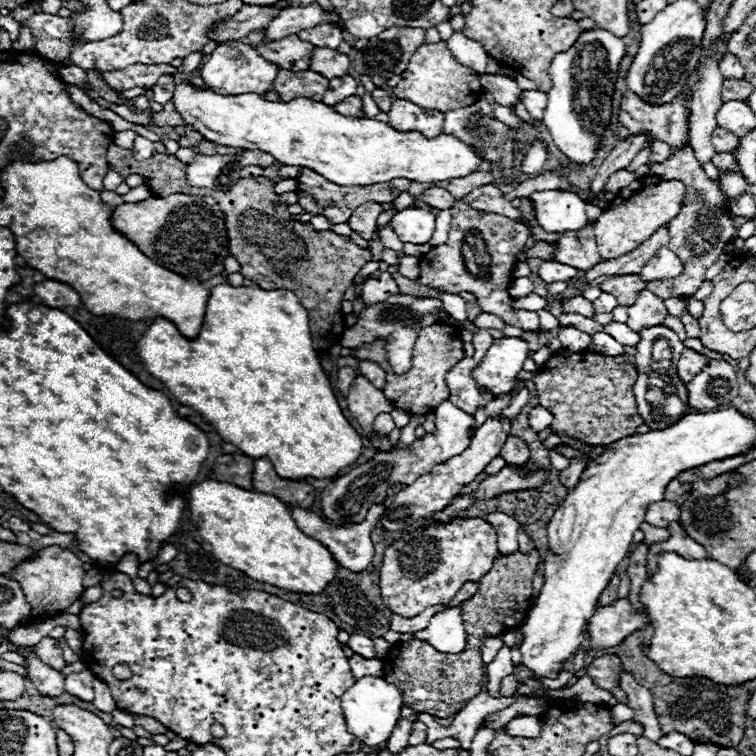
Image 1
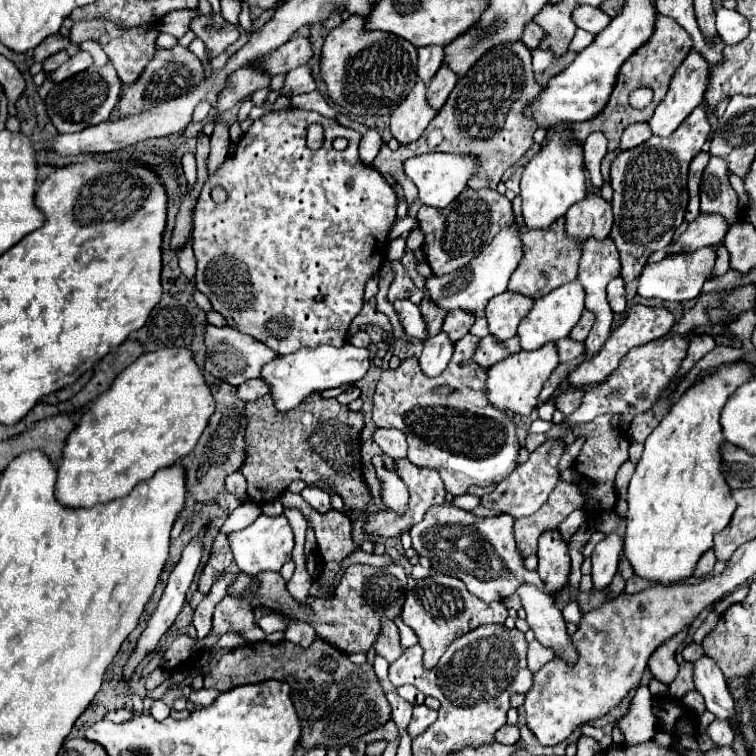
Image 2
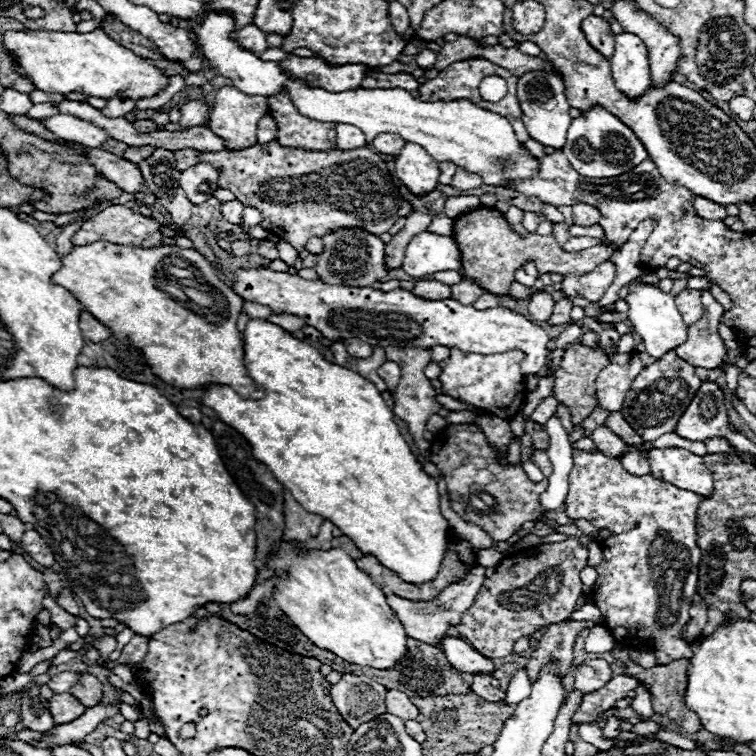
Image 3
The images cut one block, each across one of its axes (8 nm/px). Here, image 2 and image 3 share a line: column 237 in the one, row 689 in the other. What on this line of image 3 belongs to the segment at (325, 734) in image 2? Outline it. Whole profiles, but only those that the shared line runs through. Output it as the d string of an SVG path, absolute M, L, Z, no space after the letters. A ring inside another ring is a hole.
M614 646L614 650L612 650L612 654L614 654L614 658L616 660L622 660L624 664L626 664L626 670L628 670L628 676L634 676L634 678L638 678L640 680L640 684L644 684L646 688L648 688L648 692L650 692L650 696L652 696L652 706L654 706L654 710L658 712L658 714L664 714L664 716L668 716L670 720L674 720L682 730L686 730L686 732L698 732L700 728L702 728L702 724L700 724L700 720L698 720L698 716L686 706L686 702L684 702L684 694L686 694L686 684L688 684L688 668L690 668L690 660L676 660L676 662L672 662L672 664L666 664L666 666L654 666L654 668L642 668L642 666L638 666L634 660L630 660L630 656L628 656L628 650L624 648L624 646Z

